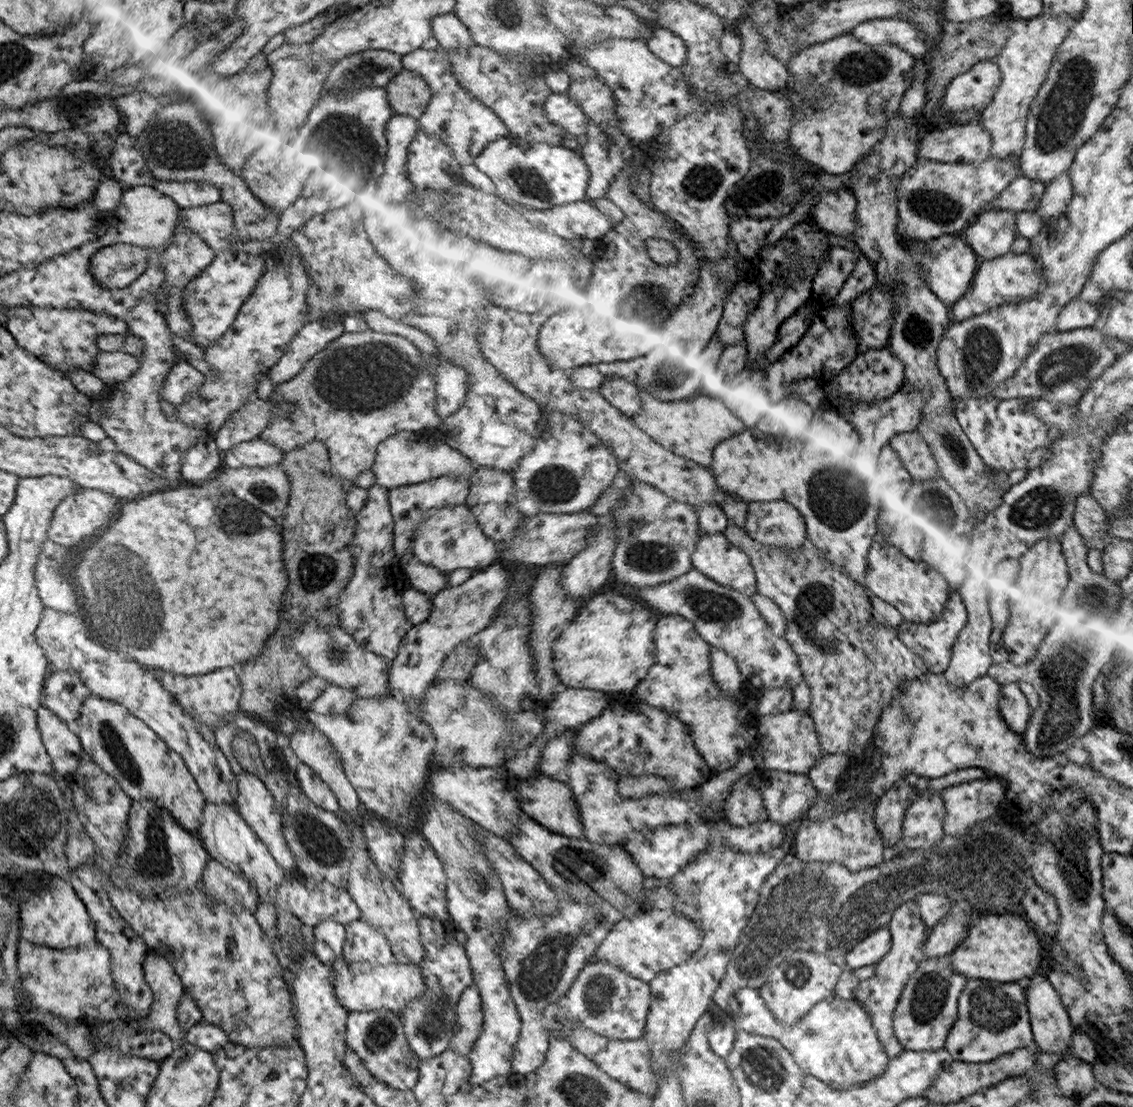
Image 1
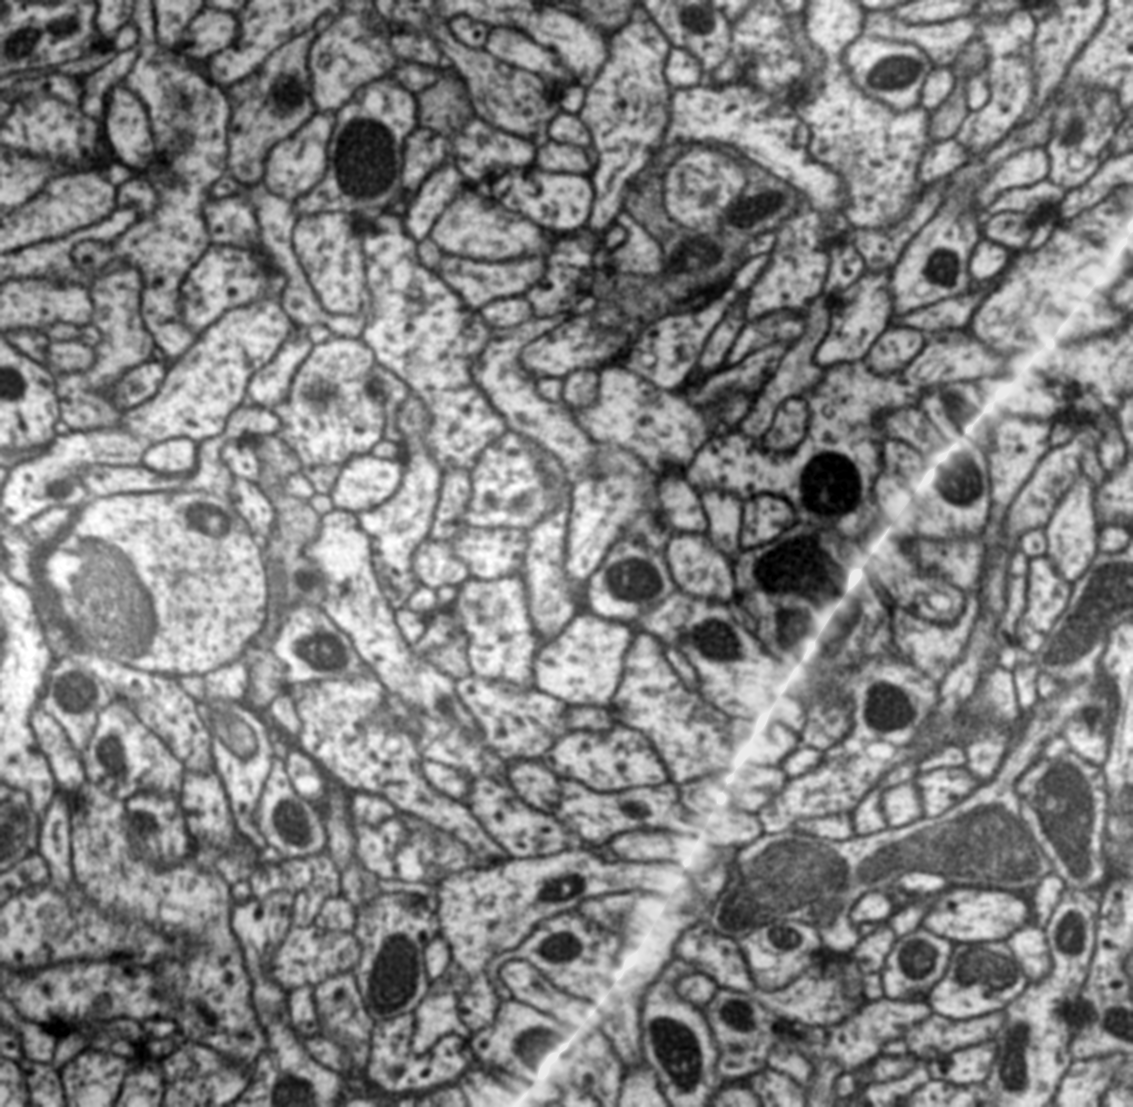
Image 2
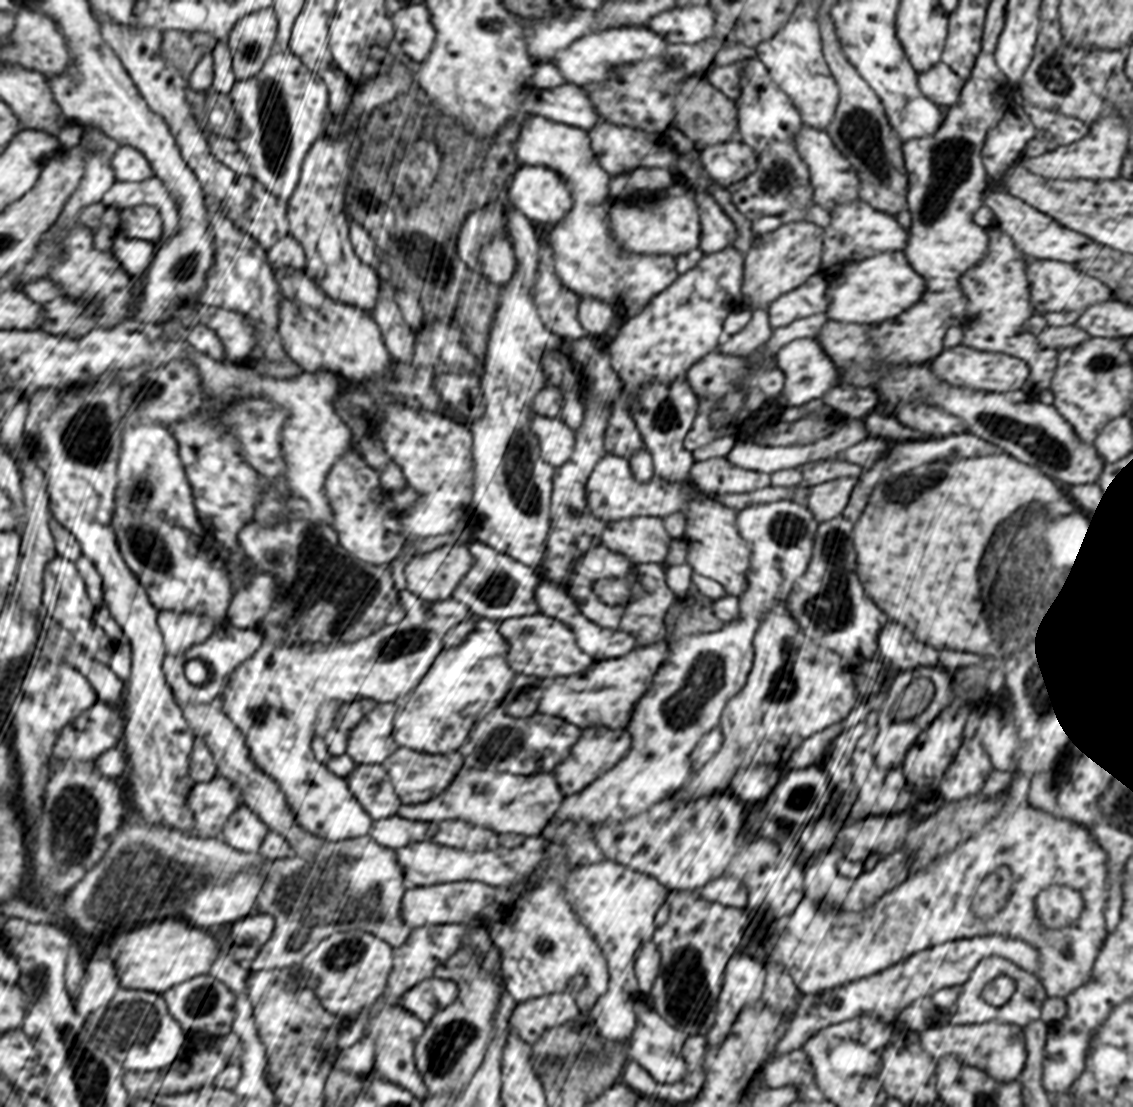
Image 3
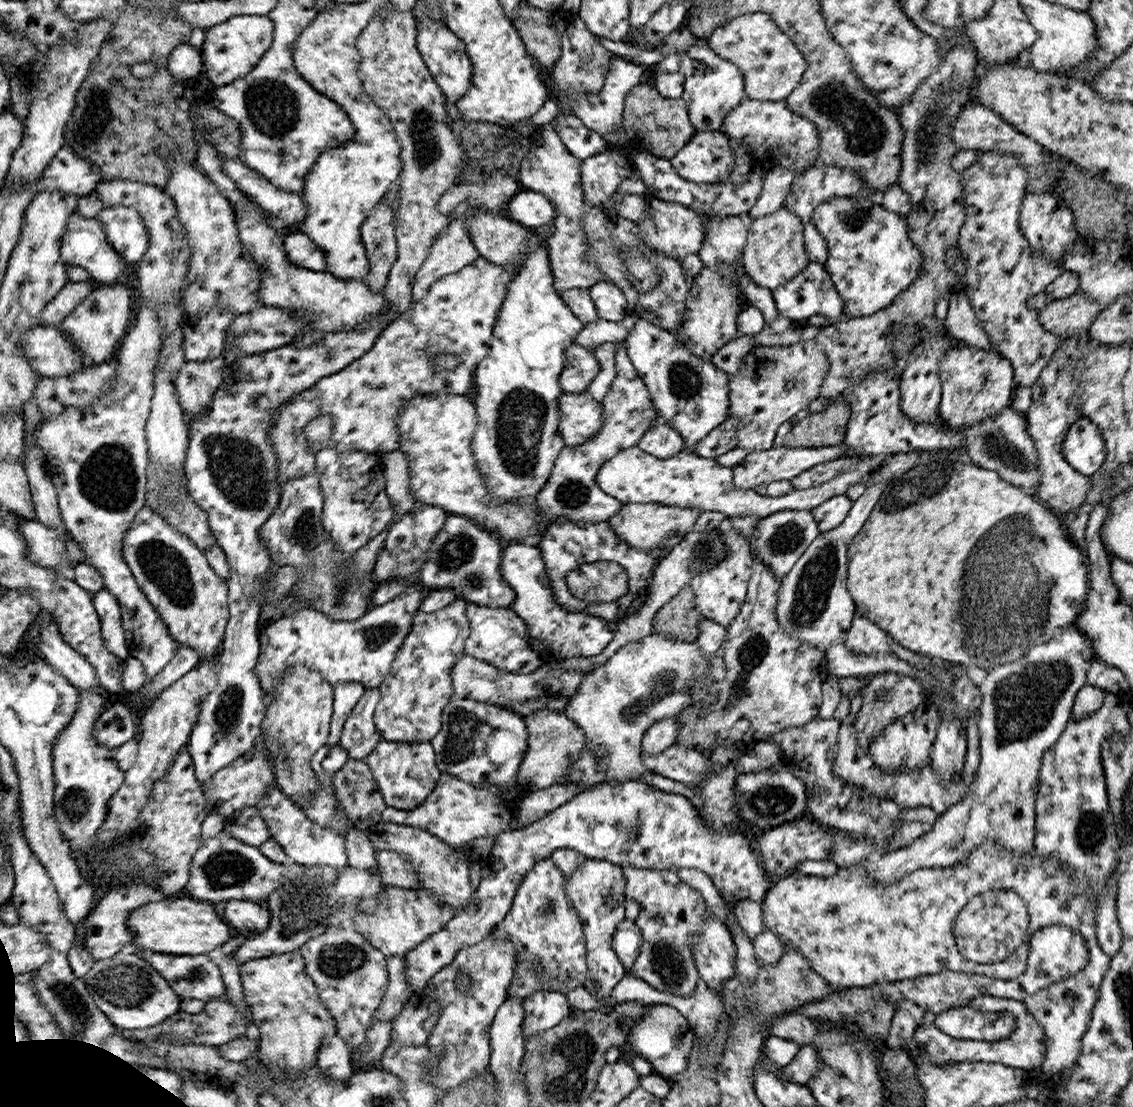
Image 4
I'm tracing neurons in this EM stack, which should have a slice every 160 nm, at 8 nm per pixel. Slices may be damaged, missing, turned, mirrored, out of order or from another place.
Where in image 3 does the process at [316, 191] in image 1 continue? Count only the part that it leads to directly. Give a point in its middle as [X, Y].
[767, 120]

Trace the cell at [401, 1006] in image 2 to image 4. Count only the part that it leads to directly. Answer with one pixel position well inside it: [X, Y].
[669, 916]

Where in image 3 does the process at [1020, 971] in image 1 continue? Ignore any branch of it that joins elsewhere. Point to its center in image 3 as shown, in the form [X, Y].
[159, 958]

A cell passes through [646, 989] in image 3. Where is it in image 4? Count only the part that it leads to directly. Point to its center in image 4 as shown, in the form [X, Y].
[625, 941]

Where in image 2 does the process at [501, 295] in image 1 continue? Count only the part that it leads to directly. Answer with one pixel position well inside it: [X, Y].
[510, 312]

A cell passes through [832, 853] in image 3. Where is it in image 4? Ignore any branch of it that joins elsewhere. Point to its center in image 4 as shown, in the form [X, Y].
[1021, 707]

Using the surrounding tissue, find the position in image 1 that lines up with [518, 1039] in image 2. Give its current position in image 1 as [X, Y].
[571, 1081]

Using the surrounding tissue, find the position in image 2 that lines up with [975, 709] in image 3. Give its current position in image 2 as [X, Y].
[165, 725]

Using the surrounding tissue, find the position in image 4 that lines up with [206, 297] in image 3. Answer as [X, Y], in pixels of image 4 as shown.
[210, 312]

